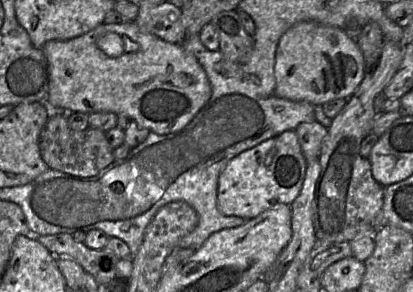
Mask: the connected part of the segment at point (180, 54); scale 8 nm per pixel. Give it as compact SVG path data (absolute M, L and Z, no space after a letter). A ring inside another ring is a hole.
M134 22L119 24L102 23L87 33L70 40L50 40L41 48L51 71L48 103L53 107L73 112L113 112L135 120L149 131L159 135L177 132L184 128L207 103L211 86L207 75L194 55L187 52L182 44L173 44L142 31ZM106 33L128 37L138 44L134 52L124 52L111 57L98 46L98 39Z

